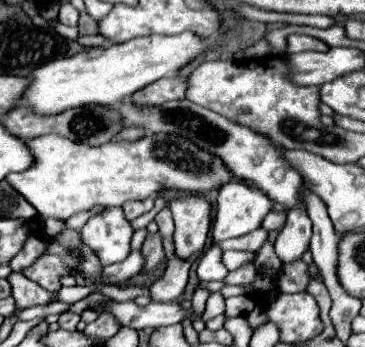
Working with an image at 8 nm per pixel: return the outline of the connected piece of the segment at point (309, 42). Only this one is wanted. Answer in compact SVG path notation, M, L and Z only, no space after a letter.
M290 35L286 39L286 53L302 53L302 51L328 51L330 47L320 39L308 35Z

